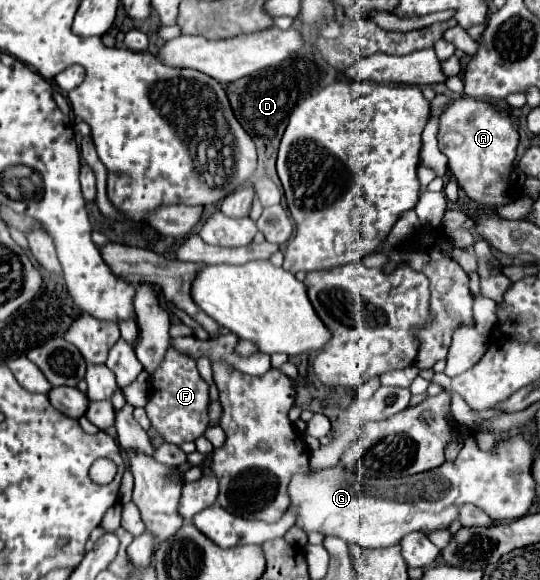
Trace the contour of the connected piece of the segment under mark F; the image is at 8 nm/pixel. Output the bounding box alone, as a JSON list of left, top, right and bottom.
[145,348,209,444]

